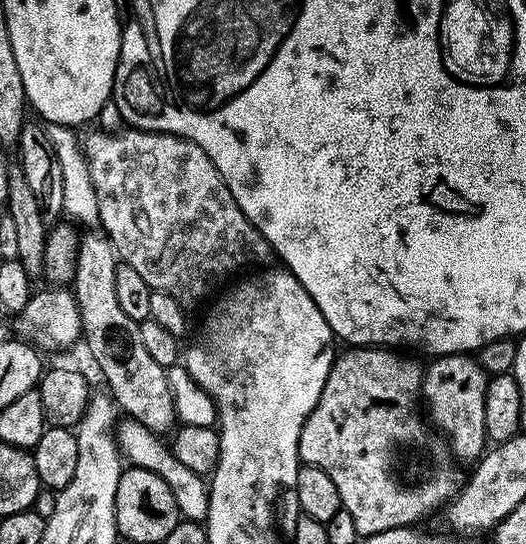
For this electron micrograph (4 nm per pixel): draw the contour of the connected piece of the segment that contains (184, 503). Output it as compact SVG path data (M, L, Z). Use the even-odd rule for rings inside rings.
M123 416L117 422L116 436L123 458L133 468L152 471L156 475L160 475L160 479L164 479L164 483L168 483L168 487L172 490L172 495L176 499L178 512L185 520L205 522L208 515L208 503L210 502L210 487L203 474L184 467L184 463L180 463L180 459L176 459L176 455L171 452L167 442L159 434L153 433L148 427L144 427L144 423L140 423L136 419Z

